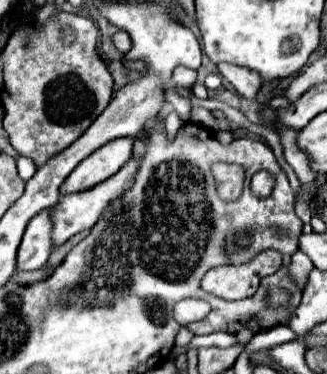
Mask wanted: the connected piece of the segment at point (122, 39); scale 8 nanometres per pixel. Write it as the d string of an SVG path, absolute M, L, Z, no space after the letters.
M117 31L113 37L113 43L121 53L127 53L131 49L131 37L125 31Z

